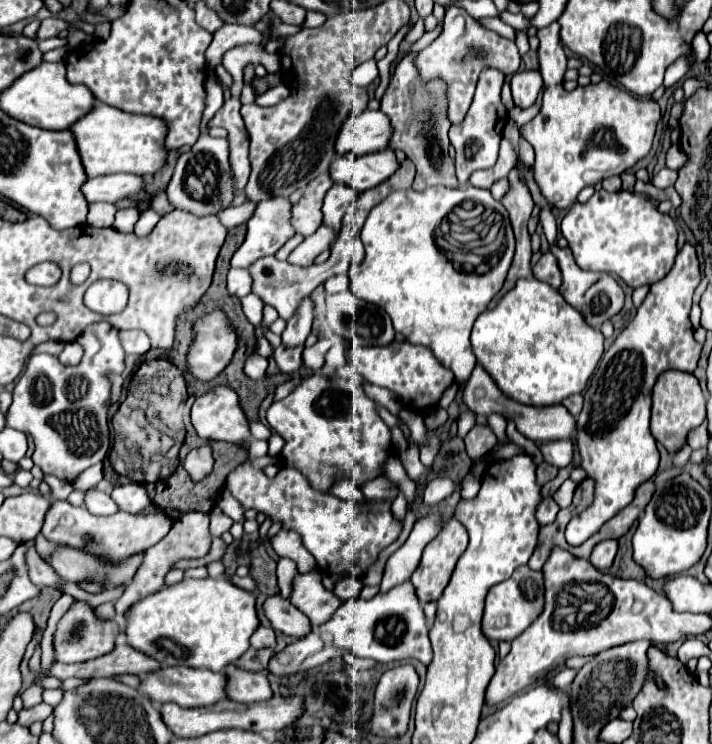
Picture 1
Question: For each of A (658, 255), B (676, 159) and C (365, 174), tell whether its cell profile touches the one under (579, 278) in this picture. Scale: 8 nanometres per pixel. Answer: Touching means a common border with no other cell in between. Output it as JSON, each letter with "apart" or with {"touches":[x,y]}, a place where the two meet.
{"A":{"touches":[590,270]},"B":"apart","C":"apart"}

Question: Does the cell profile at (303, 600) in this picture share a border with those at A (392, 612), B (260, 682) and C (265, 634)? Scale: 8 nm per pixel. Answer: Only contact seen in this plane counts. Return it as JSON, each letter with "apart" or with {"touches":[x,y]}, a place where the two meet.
{"A":{"touches":[332,615]},"B":"apart","C":"apart"}

